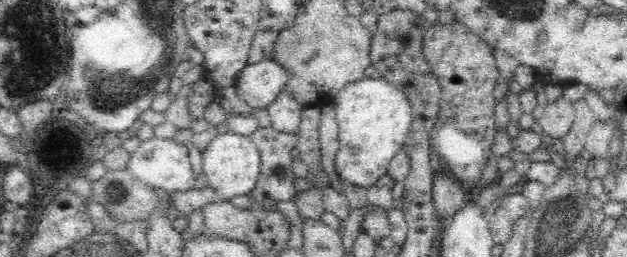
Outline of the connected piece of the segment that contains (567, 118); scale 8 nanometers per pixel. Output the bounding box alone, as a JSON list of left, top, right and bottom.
[536,97,574,139]

